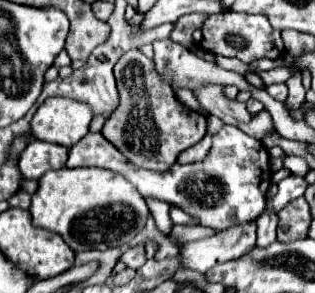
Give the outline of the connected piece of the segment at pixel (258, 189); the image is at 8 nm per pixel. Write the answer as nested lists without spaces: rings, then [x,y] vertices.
[[[223,126],[213,136],[213,146],[205,160],[187,166],[175,164],[167,172],[153,172],[137,166],[134,168],[133,164],[115,146],[111,146],[111,142],[107,142],[99,132],[89,132],[85,138],[81,138],[81,142],[69,148],[67,166],[69,168],[85,166],[85,156],[87,166],[109,168],[125,176],[138,190],[141,190],[143,196],[155,196],[159,200],[165,200],[181,208],[185,214],[197,218],[201,226],[213,230],[225,230],[229,226],[255,220],[265,210],[265,198],[271,186],[269,154],[265,146],[235,126]]]

